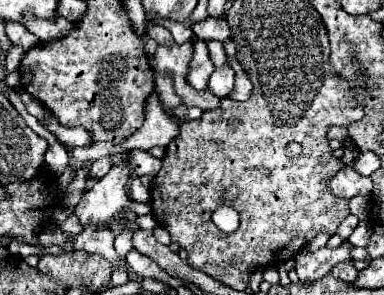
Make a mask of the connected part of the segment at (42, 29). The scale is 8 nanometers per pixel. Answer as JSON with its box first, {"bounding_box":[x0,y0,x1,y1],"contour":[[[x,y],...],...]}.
{"bounding_box":[24,17,72,41],"contour":[[[28,17],[24,27],[36,35],[40,41],[52,41],[52,39],[62,39],[70,33],[72,23],[66,19],[58,19],[58,21],[42,21],[38,17]]]}

